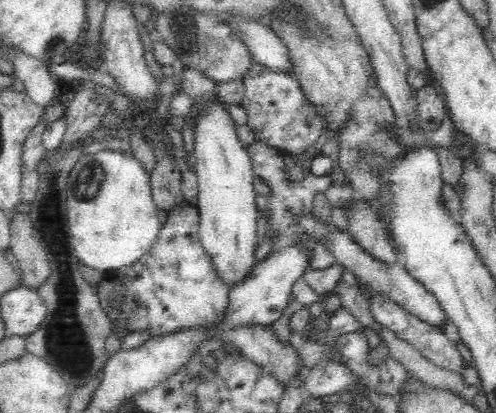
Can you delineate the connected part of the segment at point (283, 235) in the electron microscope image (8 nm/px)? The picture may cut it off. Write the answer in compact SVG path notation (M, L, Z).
M252 143L245 146L249 153L251 164L254 169L255 176L264 179L270 187L270 195L261 195L256 193L256 208L258 208L258 216L267 215L268 222L276 229L276 236L271 239L271 250L273 252L277 248L288 247L289 244L300 244L298 236L307 234L297 223L297 217L300 214L313 211L313 201L316 194L322 194L328 186L331 185L329 175L313 175L310 171L306 172L301 182L292 182L289 179L288 172L285 172L284 155L277 148L272 149L266 143Z

